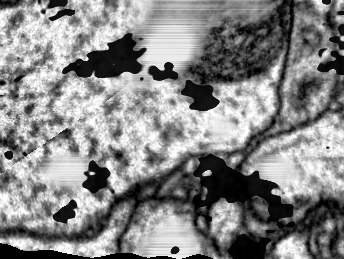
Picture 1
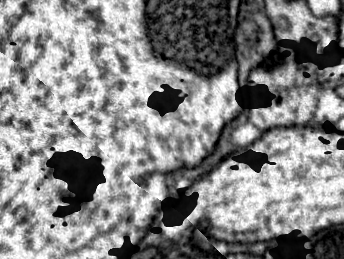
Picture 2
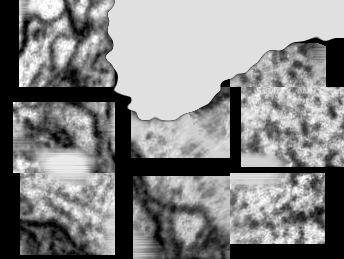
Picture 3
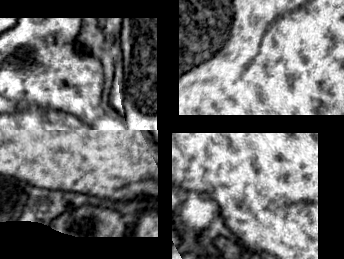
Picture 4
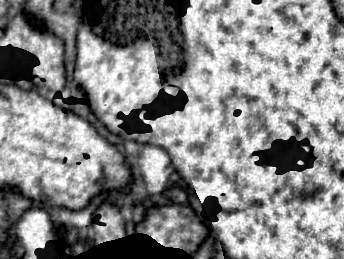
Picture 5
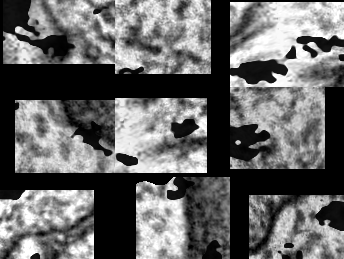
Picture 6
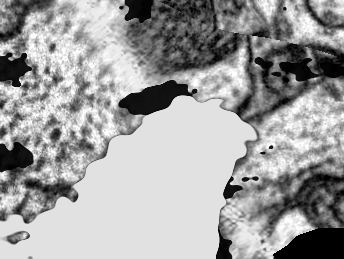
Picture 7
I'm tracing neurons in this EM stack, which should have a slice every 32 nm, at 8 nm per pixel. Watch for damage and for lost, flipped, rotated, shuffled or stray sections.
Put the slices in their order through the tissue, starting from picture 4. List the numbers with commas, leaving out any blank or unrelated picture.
4, 2, 6, 5, 3, 7, 1

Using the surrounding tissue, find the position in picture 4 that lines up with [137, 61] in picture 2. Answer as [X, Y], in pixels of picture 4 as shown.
[238, 59]

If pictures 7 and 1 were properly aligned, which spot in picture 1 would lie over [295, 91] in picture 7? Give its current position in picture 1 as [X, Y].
[313, 116]

